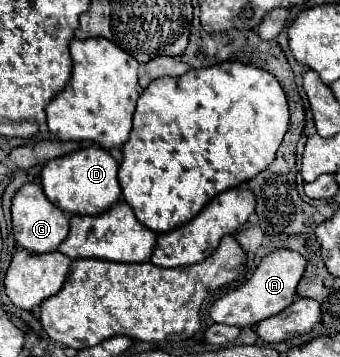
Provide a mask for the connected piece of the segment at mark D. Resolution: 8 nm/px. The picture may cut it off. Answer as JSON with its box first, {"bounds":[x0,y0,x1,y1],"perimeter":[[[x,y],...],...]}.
{"bounds":[41,146,121,214],"perimeter":[[[87,146],[67,156],[49,160],[41,170],[41,184],[47,198],[69,214],[103,214],[121,196],[121,186],[117,180],[117,162],[101,146]]]}

